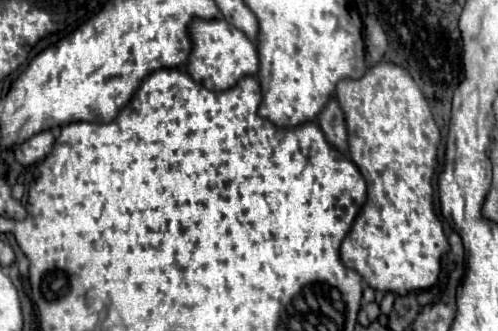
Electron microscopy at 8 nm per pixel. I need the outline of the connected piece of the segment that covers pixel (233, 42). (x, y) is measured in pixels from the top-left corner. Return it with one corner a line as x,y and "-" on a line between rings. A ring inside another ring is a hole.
195,19
189,33
193,35
193,55
189,55
187,71
195,83
207,87
209,91
223,91
233,87
245,75
257,75
259,55
255,45
225,19

